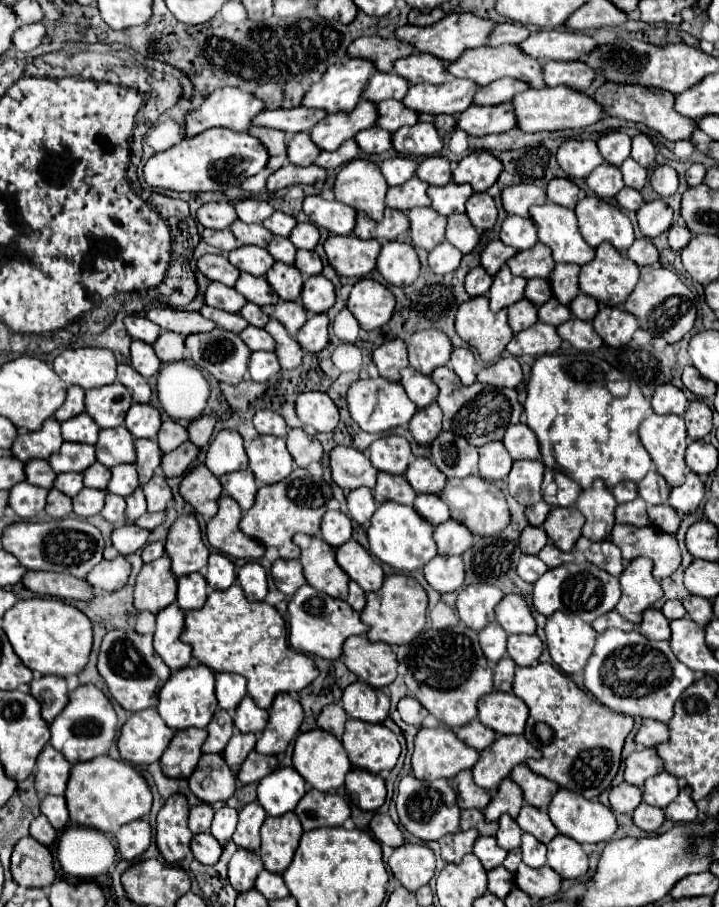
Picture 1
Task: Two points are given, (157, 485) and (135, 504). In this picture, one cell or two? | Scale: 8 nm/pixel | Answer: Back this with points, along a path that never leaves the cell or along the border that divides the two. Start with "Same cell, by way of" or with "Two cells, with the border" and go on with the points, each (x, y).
Two cells, with the border (141, 488), (143, 489), (147, 501), (147, 512)

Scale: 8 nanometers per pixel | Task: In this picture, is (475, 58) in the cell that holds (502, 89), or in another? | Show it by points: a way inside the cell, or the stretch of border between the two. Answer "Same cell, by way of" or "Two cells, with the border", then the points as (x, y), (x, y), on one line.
Two cells, with the border (479, 86), (486, 86), (490, 83), (496, 82), (498, 79), (511, 77), (514, 79), (521, 79), (523, 82), (529, 83), (530, 88)

